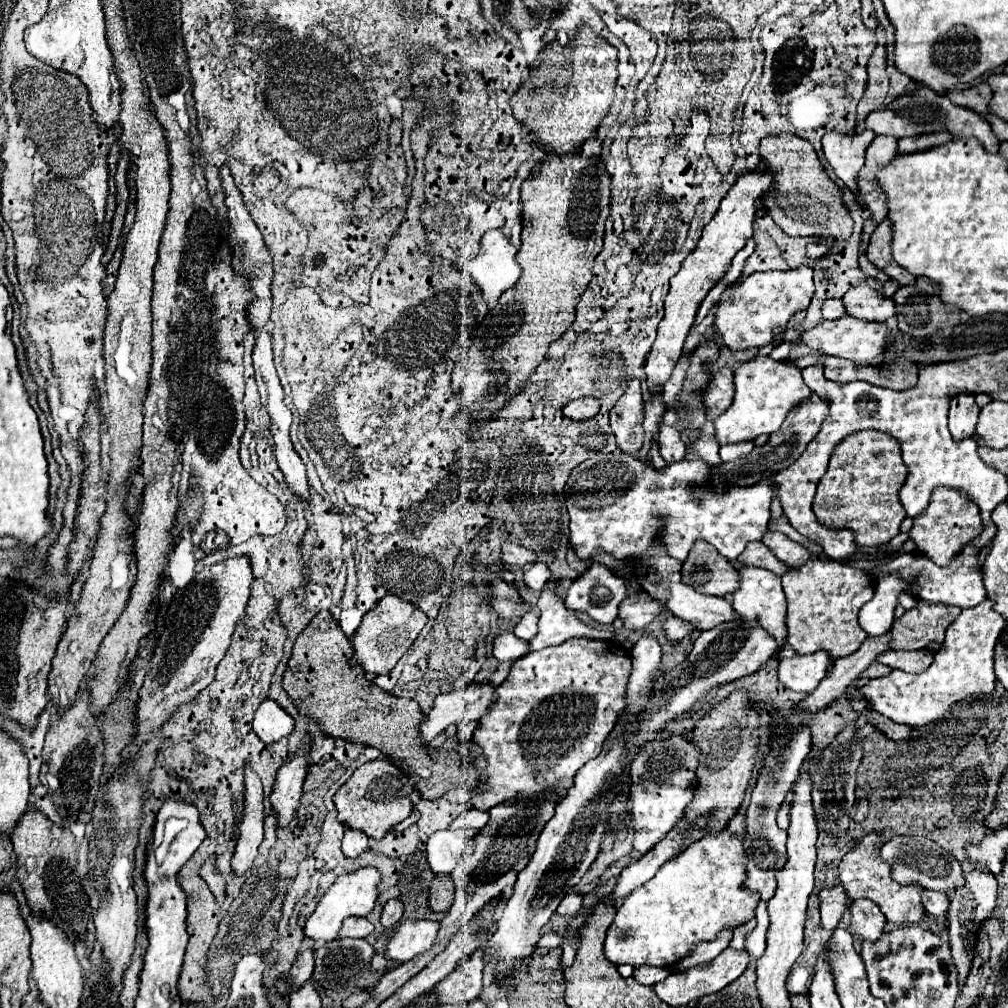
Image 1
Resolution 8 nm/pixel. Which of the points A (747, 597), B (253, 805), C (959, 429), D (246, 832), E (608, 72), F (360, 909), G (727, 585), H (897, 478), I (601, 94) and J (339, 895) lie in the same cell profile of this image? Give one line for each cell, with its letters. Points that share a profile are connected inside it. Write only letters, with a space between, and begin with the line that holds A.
A
B D
C
E I
F J
G
H

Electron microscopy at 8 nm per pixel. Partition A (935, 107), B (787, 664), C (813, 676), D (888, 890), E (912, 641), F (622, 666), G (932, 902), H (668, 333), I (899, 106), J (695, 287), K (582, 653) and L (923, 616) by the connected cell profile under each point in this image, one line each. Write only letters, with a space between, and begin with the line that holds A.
A I
B C
D
E L
F K
G
H J

